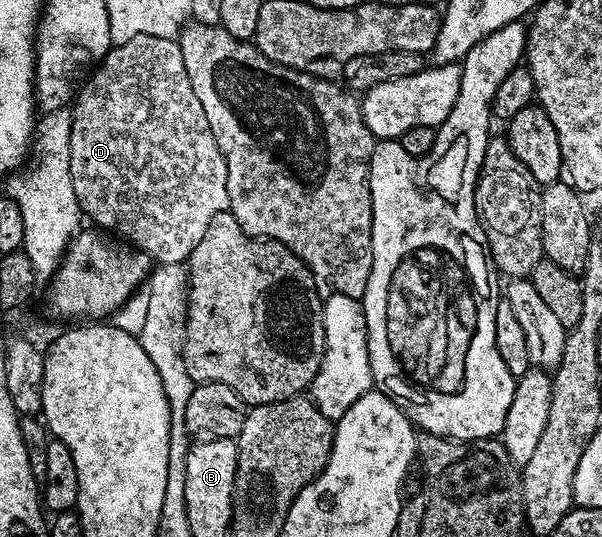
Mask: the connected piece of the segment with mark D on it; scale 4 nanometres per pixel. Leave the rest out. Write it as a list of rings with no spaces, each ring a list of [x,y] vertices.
[[[129,34],[125,39],[128,39],[125,43],[117,42],[104,58],[104,62],[89,74],[74,100],[70,129],[70,177],[74,181],[74,197],[81,212],[87,218],[89,215],[96,222],[93,224],[97,228],[107,229],[123,237],[132,246],[145,251],[157,264],[183,264],[192,256],[194,245],[202,241],[210,221],[214,221],[218,213],[228,210],[226,161],[210,129],[210,121],[206,121],[202,101],[198,101],[198,93],[194,93],[194,85],[190,85],[190,77],[186,73],[186,61],[182,61],[182,49],[179,42],[175,38],[167,39],[141,34]]]

